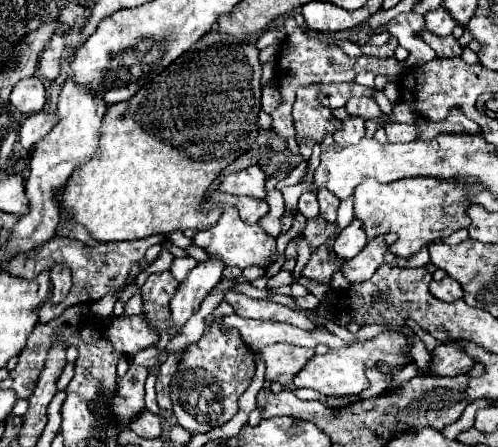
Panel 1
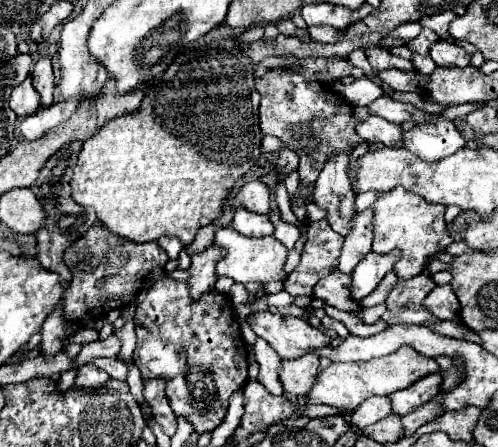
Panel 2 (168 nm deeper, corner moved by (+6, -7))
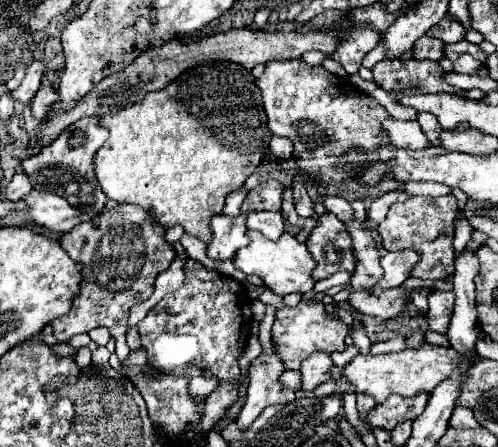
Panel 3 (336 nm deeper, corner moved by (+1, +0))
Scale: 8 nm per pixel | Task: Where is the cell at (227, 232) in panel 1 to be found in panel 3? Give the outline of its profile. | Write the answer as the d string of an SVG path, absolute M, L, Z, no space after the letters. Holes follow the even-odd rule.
M247 231L247 237L251 239L251 243L243 249L239 249L233 255L233 265L235 269L243 271L245 275L257 275L265 281L265 285L279 293L279 295L287 295L287 293L305 293L311 291L315 281L311 279L311 271L313 271L313 257L307 251L307 247L303 243L299 243L293 235L289 235L287 231L277 239L277 241L269 241L267 237L263 237L257 231Z

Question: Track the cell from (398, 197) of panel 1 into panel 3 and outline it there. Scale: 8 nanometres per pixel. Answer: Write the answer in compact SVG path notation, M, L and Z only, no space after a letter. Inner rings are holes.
M409 197L403 203L393 203L385 221L377 227L383 247L387 251L413 249L419 255L411 275L419 279L445 279L453 273L453 219L457 213L457 199L445 197Z

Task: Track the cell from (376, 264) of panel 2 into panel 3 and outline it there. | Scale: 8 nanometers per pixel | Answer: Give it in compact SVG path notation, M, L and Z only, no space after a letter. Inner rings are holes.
M403 249L403 251L387 251L381 257L381 267L383 267L383 279L371 289L371 293L381 293L391 287L399 287L407 277L413 265L417 263L417 253L413 249Z

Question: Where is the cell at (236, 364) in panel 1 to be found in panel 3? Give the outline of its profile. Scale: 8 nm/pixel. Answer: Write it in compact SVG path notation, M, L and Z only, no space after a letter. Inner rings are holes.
M187 259L183 285L165 295L139 321L141 345L153 369L181 377L215 377L219 381L239 381L239 357L247 345L253 323L247 287L223 273L207 271L199 261Z

